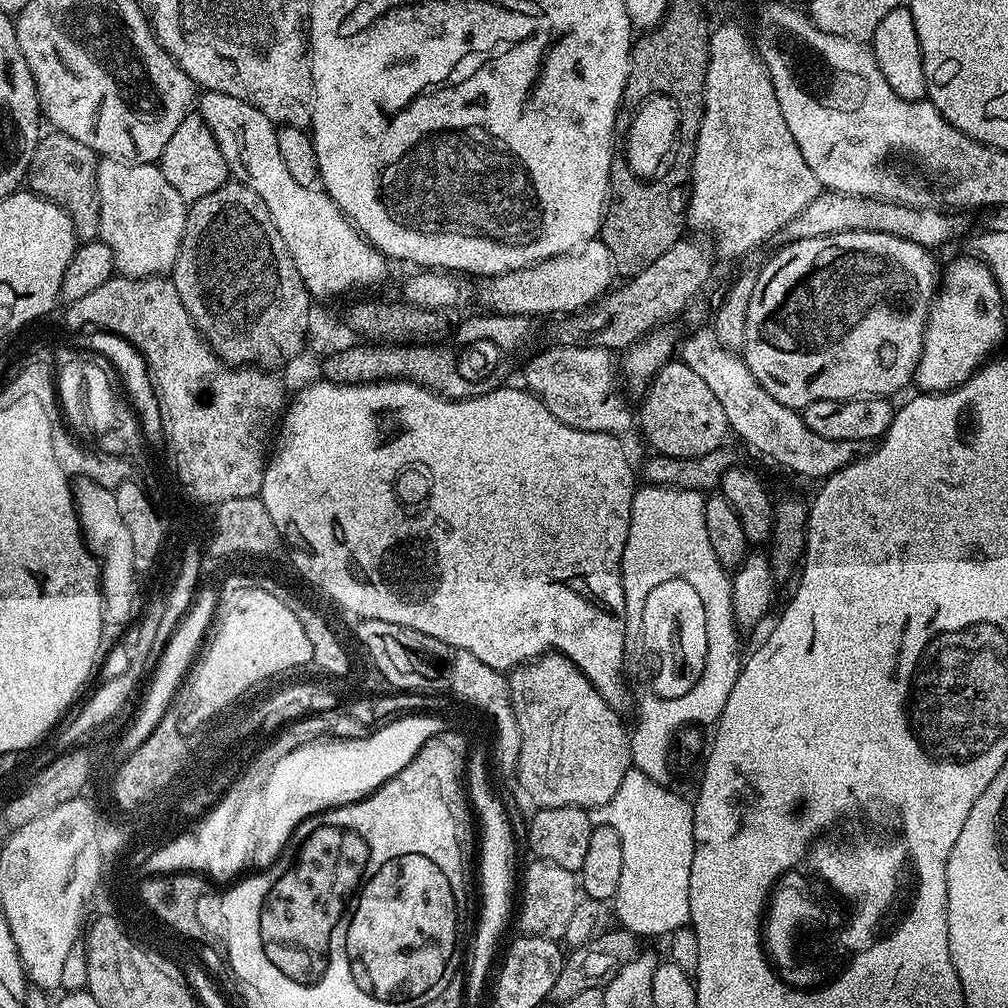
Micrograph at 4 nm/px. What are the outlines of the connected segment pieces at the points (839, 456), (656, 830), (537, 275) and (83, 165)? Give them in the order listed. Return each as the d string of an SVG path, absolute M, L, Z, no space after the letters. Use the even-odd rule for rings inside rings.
M711 327L700 328L682 340L678 356L686 366L690 366L690 370L694 370L694 374L706 381L706 386L710 386L722 410L726 410L729 429L735 435L737 432L754 451L761 452L766 459L800 476L823 480L852 464L861 455L861 441L822 438L822 434L814 434L814 430L806 426L803 415L797 409L782 406L782 402L770 398L754 374L750 374L743 355L724 348Z
M631 767L622 778L622 786L614 793L614 798L597 808L588 809L588 817L593 826L605 824L622 838L622 878L614 897L619 927L637 938L643 936L664 936L679 928L689 927L690 914L690 862L694 858L694 818L693 805L688 804L671 787L650 782L646 774Z
M600 238L588 241L583 245L582 250L567 252L564 256L555 256L549 260L543 260L538 264L532 264L529 268L514 270L513 272L503 272L501 276L490 276L479 281L480 300L485 304L487 311L501 316L552 316L555 312L563 314L575 314L601 299L613 287L612 276L614 269L612 266L612 255L610 250Z
M64 132L45 133L35 146L26 177L29 189L36 195L56 202L72 218L76 239L87 242L100 235L100 203L97 200L98 154Z

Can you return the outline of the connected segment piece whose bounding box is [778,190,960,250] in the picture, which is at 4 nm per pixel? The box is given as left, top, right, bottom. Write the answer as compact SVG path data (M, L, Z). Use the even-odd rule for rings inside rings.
M821 191L820 195L798 214L778 234L781 245L793 244L796 240L833 236L839 232L885 232L913 240L923 248L936 250L939 244L952 240L960 232L960 220L956 214L934 208L906 208L903 204L886 204L882 200L867 200L864 196L845 196L842 192Z

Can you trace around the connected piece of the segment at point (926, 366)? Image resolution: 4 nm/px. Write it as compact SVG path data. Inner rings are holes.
M968 258L972 260L956 260L948 269L943 269L942 279L938 284L938 295L933 299L932 309L928 312L928 326L924 329L924 345L922 346L922 354L920 361L916 367L916 374L914 377L914 384L921 393L926 392L949 392L950 389L956 388L959 384L964 384L971 376L976 373L976 369L981 367L993 355L992 352L1004 340L1004 312L1006 312L1006 305L1002 302L1002 294L998 282L994 278L994 274L988 268L988 265L979 258Z

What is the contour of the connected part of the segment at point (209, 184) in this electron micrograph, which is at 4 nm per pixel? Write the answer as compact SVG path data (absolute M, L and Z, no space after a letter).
M189 114L185 120L178 122L178 130L174 130L170 142L166 142L166 150L162 150L158 163L162 174L166 174L166 182L182 194L185 202L206 198L206 194L214 194L214 190L230 180L226 158L222 158L222 150L214 134L199 114Z

